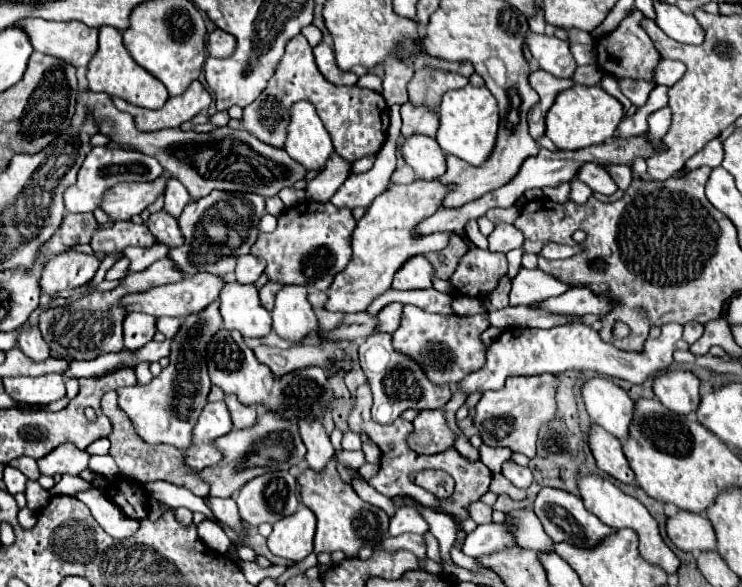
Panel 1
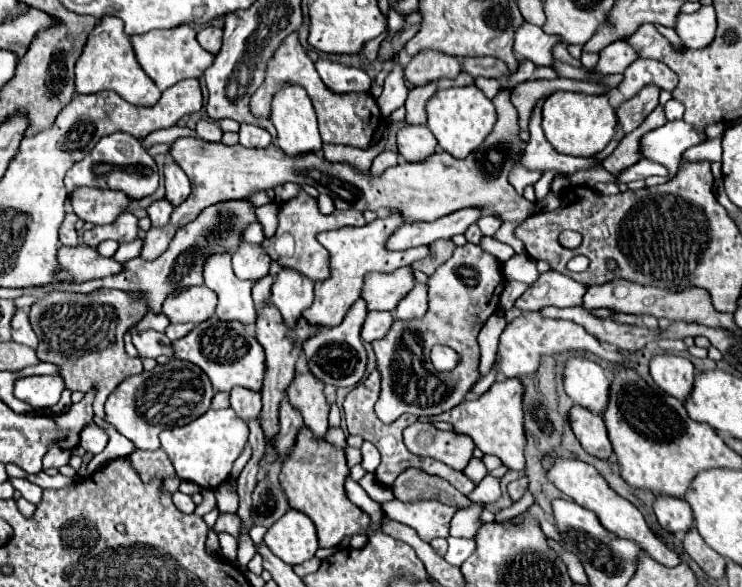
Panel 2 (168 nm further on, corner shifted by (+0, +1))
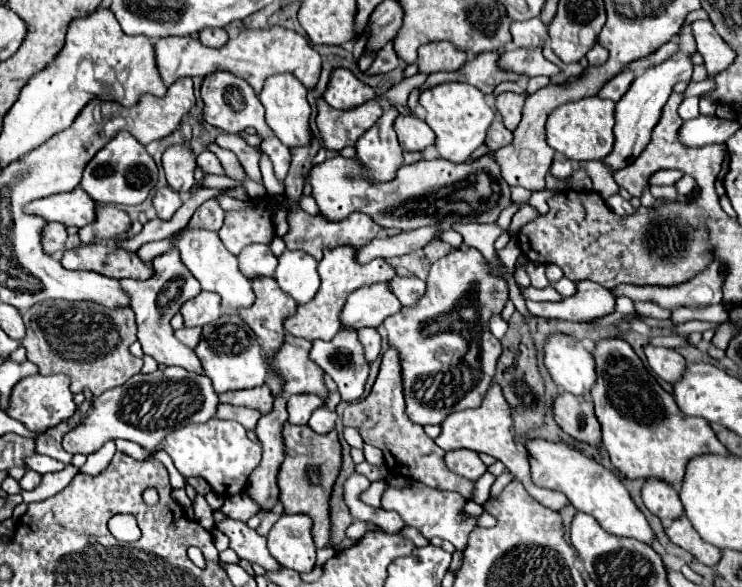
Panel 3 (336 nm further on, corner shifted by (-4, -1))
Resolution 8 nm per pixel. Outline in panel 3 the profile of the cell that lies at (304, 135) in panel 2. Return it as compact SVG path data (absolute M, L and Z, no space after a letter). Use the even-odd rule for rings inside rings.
M290 73L272 75L266 79L260 95L260 103L266 109L266 123L274 131L274 135L286 145L286 147L298 147L310 143L310 103L306 99L306 87L294 79Z

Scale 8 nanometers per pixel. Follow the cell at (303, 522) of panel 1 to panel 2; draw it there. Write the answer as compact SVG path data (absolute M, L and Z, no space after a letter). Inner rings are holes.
M290 509L268 529L264 543L288 565L298 565L312 559L318 549L314 523L310 521L310 517L296 509Z

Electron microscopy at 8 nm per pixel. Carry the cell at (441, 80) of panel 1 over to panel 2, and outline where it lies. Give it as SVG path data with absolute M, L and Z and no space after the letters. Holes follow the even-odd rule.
M422 51L406 65L406 79L414 85L426 85L438 79L456 79L462 73L462 65L456 57L442 55L438 51Z

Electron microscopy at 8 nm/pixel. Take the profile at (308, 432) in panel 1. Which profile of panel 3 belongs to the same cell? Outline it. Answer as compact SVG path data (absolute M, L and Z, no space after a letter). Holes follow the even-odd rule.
M284 341L284 345L272 357L272 369L282 377L284 391L290 395L316 393L326 399L328 389L322 381L324 371L314 361L310 361L308 351L302 347Z

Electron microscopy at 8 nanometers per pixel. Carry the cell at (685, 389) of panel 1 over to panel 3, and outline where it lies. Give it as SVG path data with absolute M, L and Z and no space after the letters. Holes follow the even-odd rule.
M646 345L646 357L652 371L668 383L676 383L682 377L682 371L686 369L686 359L668 347Z

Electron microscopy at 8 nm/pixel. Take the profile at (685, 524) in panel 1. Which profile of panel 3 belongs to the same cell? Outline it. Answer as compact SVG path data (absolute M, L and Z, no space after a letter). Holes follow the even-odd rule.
M648 479L642 487L642 499L644 505L662 521L672 521L684 515L684 507L678 497L678 491L662 479Z

